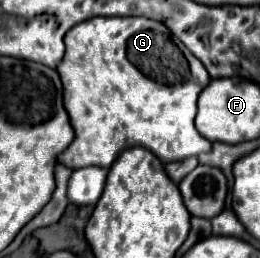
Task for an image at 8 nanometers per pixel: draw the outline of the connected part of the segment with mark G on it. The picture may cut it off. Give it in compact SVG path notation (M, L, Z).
M91 18L65 34L65 46L67 50L57 72L63 82L63 104L75 128L75 140L59 158L61 164L73 170L85 166L109 168L119 152L131 146L151 150L163 164L211 152L211 142L201 138L193 124L199 92L211 82L211 76L201 62L199 66L189 66L193 56L189 56L165 24L151 18Z

